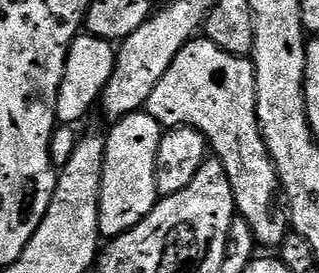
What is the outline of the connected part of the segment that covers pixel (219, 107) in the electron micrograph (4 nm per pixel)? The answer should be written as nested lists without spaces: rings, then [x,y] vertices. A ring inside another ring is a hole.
[[[206,40],[188,42],[185,48],[181,48],[181,52],[177,52],[173,64],[169,64],[169,72],[161,76],[157,88],[153,88],[145,110],[164,128],[191,126],[207,137],[208,147],[213,151],[214,157],[219,159],[219,163],[223,165],[229,176],[238,217],[247,221],[260,247],[279,248],[289,233],[289,215],[281,201],[279,177],[275,171],[275,165],[271,162],[267,145],[259,131],[255,66],[250,57],[238,58]]]

